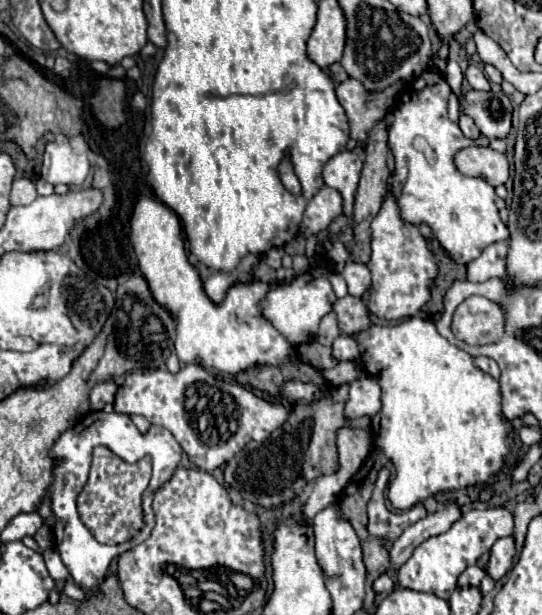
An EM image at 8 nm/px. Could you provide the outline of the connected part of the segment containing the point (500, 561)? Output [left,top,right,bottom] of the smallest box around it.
[486,536,514,582]

